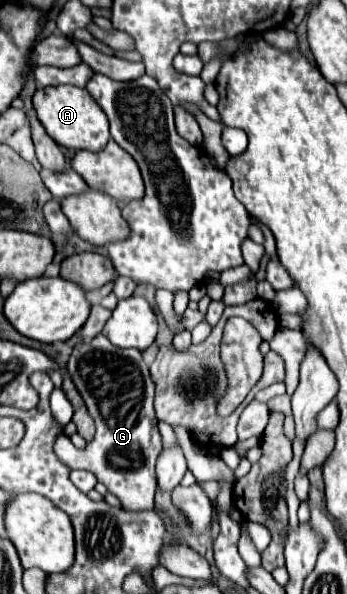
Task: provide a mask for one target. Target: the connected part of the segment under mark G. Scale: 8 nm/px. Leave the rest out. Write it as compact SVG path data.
M105 335L75 345L69 357L69 373L79 389L91 417L95 419L97 433L85 449L77 449L67 435L55 441L55 453L71 469L91 471L117 499L125 511L151 511L157 491L155 463L163 451L161 433L153 409L155 383L141 357L141 351L115 347Z

